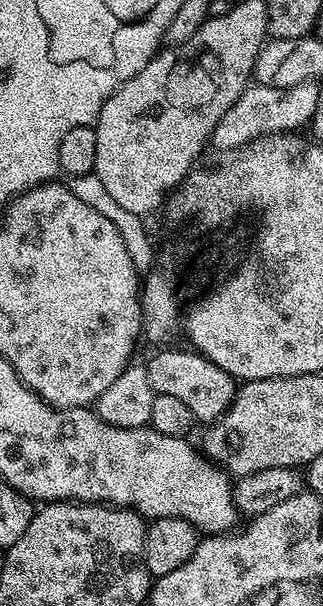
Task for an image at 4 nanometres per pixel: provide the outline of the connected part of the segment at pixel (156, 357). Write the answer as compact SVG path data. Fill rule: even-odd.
M173 348L158 349L161 351L151 355L144 363L153 391L163 396L175 396L180 402L187 404L198 423L212 424L222 418L233 403L233 397L237 395L238 383L230 374L223 372L219 364L207 360L192 348L169 349Z

